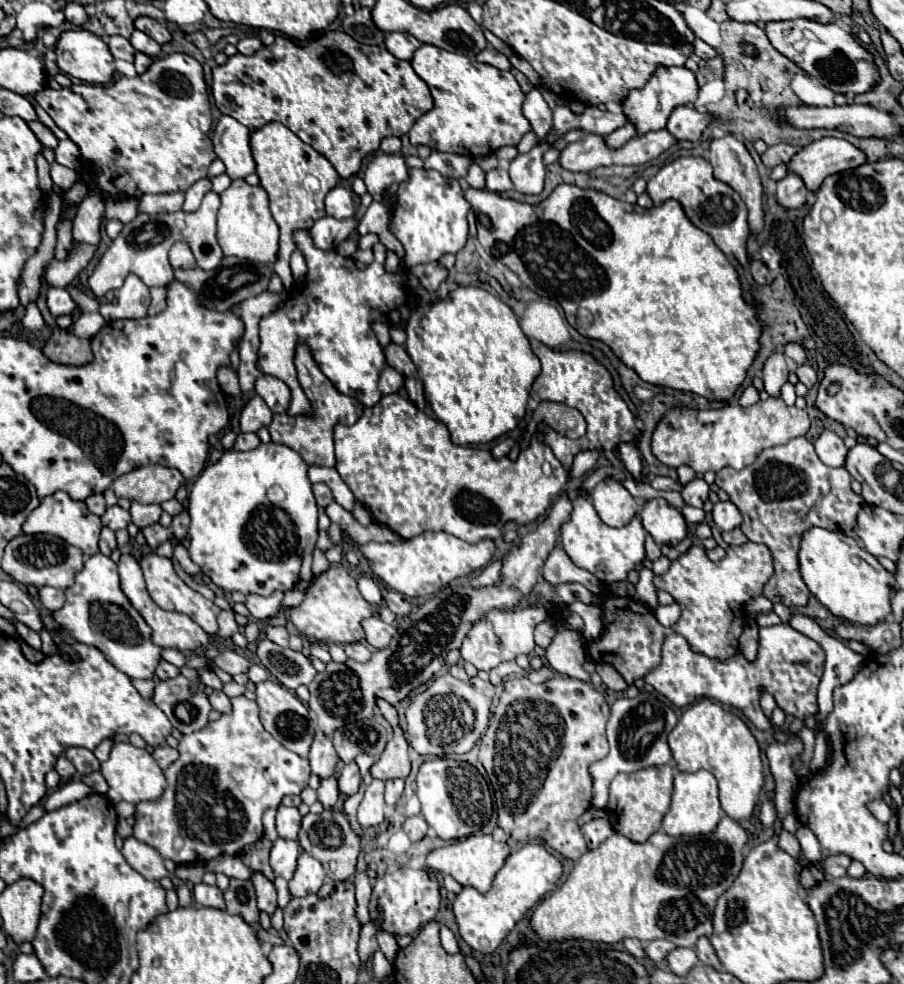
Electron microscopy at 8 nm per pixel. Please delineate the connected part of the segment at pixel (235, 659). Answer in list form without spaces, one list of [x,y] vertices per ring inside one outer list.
[[[225,650],[225,652],[221,652],[221,654],[213,660],[213,664],[219,666],[221,670],[229,672],[231,676],[241,674],[241,672],[247,672],[249,666],[251,666],[251,662],[249,662],[245,656],[237,654],[237,652],[233,652],[233,650]]]

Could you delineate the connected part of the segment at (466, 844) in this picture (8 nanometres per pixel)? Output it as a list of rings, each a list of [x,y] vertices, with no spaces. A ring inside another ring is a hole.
[[[469,836],[461,838],[455,844],[449,844],[445,848],[435,848],[425,858],[425,868],[441,872],[443,876],[453,876],[461,886],[473,886],[481,894],[485,894],[491,888],[495,872],[503,866],[507,860],[507,854],[511,854],[511,848],[507,842],[497,842],[493,836]]]

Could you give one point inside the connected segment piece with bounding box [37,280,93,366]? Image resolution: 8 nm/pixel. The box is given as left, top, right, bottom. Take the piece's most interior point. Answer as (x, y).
(63, 347)

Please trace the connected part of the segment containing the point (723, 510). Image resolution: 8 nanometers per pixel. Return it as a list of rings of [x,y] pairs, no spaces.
[[[717,502],[711,514],[719,530],[733,530],[741,524],[741,514],[733,502]]]

